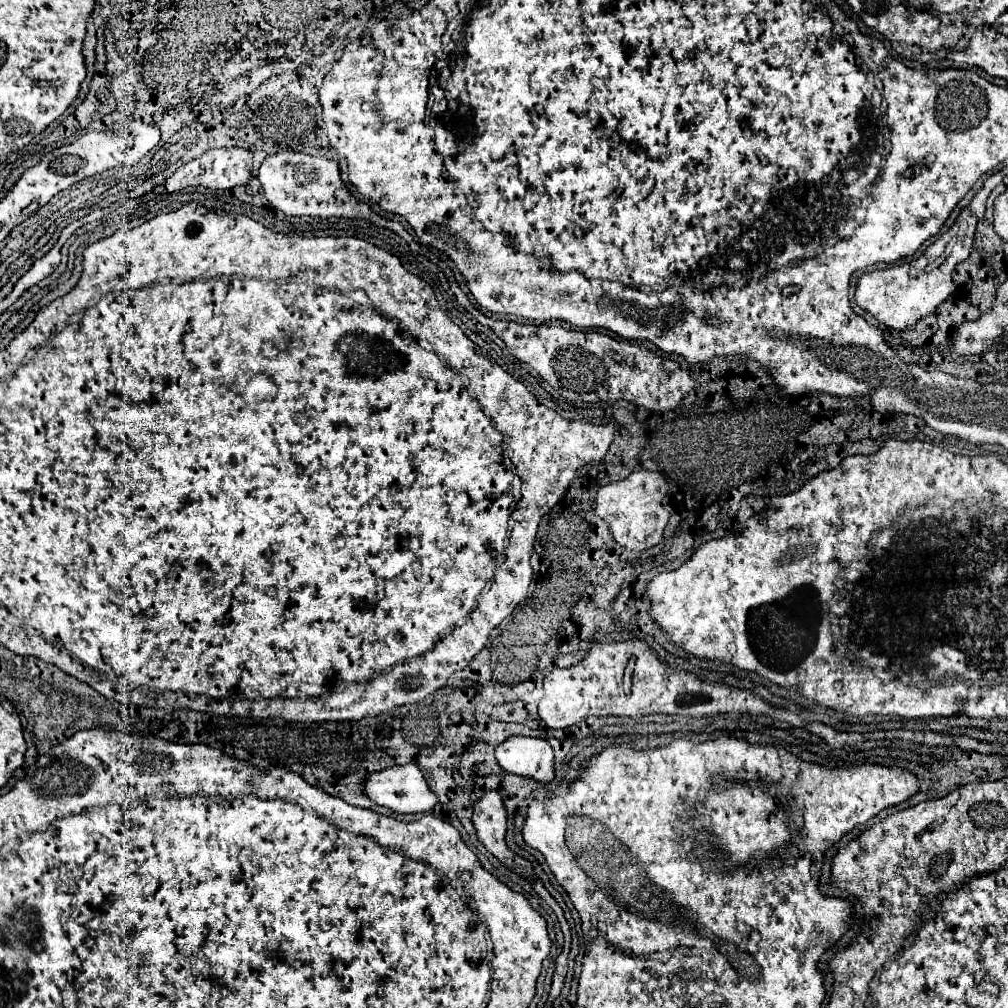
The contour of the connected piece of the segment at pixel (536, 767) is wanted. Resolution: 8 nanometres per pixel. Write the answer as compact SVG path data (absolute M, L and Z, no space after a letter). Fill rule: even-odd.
M509 737L495 749L503 771L533 777L541 783L553 779L553 749L545 739Z

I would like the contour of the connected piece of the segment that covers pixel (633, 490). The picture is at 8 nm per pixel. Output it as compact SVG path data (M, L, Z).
M633 471L627 479L609 483L597 493L597 515L601 515L615 537L615 541L627 549L643 551L657 545L663 539L663 529L669 521L669 513L661 505L669 485L657 471Z

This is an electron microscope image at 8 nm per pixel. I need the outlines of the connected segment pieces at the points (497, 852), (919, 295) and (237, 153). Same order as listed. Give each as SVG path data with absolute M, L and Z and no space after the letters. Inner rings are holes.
M485 791L481 799L473 803L473 827L477 831L477 839L493 853L507 869L515 869L515 855L505 845L507 817L501 795L497 791Z
M969 203L969 209L961 211L961 215L953 223L953 227L947 233L943 233L919 257L919 263L905 261L905 263L895 265L895 267L875 269L871 273L869 271L863 273L859 283L857 283L857 291L855 291L857 305L861 309L869 311L885 327L891 327L891 329L897 329L897 331L909 329L921 317L931 315L955 291L953 279L951 279L953 269L955 269L957 263L961 263L969 257L973 233L975 233L975 231L971 231L971 227L973 227L973 223L977 223L977 217L983 215L983 209L985 207L973 207L973 203Z
M223 147L223 149L211 149L207 153L203 153L201 157L193 159L191 163L187 163L179 167L175 174L171 175L162 185L165 191L165 185L169 187L185 187L185 189L231 189L237 185L247 185L251 179L251 169L253 169L253 153L249 149L243 147Z

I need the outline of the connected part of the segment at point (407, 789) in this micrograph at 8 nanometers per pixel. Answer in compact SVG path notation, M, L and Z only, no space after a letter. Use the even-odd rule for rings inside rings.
M415 763L395 765L383 771L373 771L365 777L365 781L361 783L361 789L373 803L383 805L395 813L425 813L425 811L431 811L437 803L437 797L427 787L421 775L421 769Z

